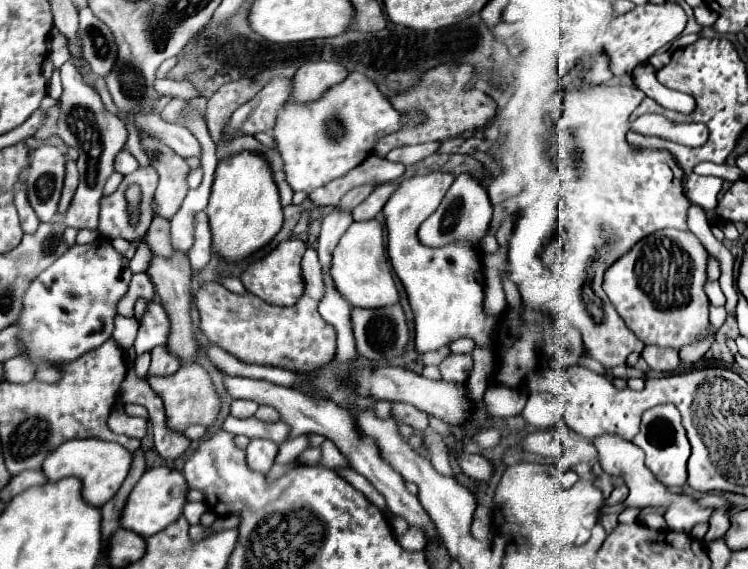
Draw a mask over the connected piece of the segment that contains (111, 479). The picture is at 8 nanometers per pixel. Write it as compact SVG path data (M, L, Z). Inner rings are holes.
M77 439L63 443L57 451L49 453L43 463L43 473L49 481L57 481L61 477L79 477L83 481L83 495L87 503L95 507L103 507L121 487L133 463L133 453L129 453L119 443L101 441L101 439Z

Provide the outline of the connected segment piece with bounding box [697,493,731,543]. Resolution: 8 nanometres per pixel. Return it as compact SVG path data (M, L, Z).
M715 493L703 495L701 499L697 499L697 503L701 507L711 507L713 509L713 517L709 521L709 531L705 535L705 541L709 543L713 539L723 537L729 529L729 507L731 507L731 503L727 503L721 495L715 495Z

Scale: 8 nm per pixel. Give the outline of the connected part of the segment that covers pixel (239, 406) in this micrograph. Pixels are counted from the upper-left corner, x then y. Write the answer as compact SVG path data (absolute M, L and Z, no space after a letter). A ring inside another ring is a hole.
M237 399L231 403L231 415L233 417L239 417L239 419L245 419L245 417L251 417L255 415L257 411L257 403L253 403L251 399Z

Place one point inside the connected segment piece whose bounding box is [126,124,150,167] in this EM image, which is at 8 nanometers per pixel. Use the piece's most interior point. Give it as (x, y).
(134, 145)

